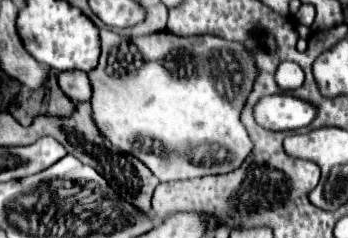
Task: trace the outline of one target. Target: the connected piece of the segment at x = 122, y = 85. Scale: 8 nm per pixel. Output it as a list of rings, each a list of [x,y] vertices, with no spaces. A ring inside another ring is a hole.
[[[168,30],[156,32],[152,36],[138,36],[138,38],[124,38],[124,36],[118,36],[114,32],[108,32],[108,34],[100,34],[100,42],[102,42],[102,54],[100,54],[98,66],[88,72],[90,86],[92,86],[92,98],[90,98],[92,120],[106,140],[110,140],[122,152],[128,152],[128,154],[136,156],[140,162],[144,162],[160,182],[188,180],[188,178],[208,176],[208,174],[226,174],[226,172],[238,168],[242,164],[242,158],[246,158],[252,152],[252,142],[248,138],[246,128],[240,122],[240,112],[242,112],[242,104],[246,102],[246,96],[252,90],[252,84],[254,84],[254,78],[258,72],[256,72],[256,64],[252,60],[252,54],[242,44],[228,42],[224,38],[210,36],[210,34],[182,38],[182,36],[174,36]],[[154,148],[174,148],[174,152],[178,152],[178,156],[154,156]]]

